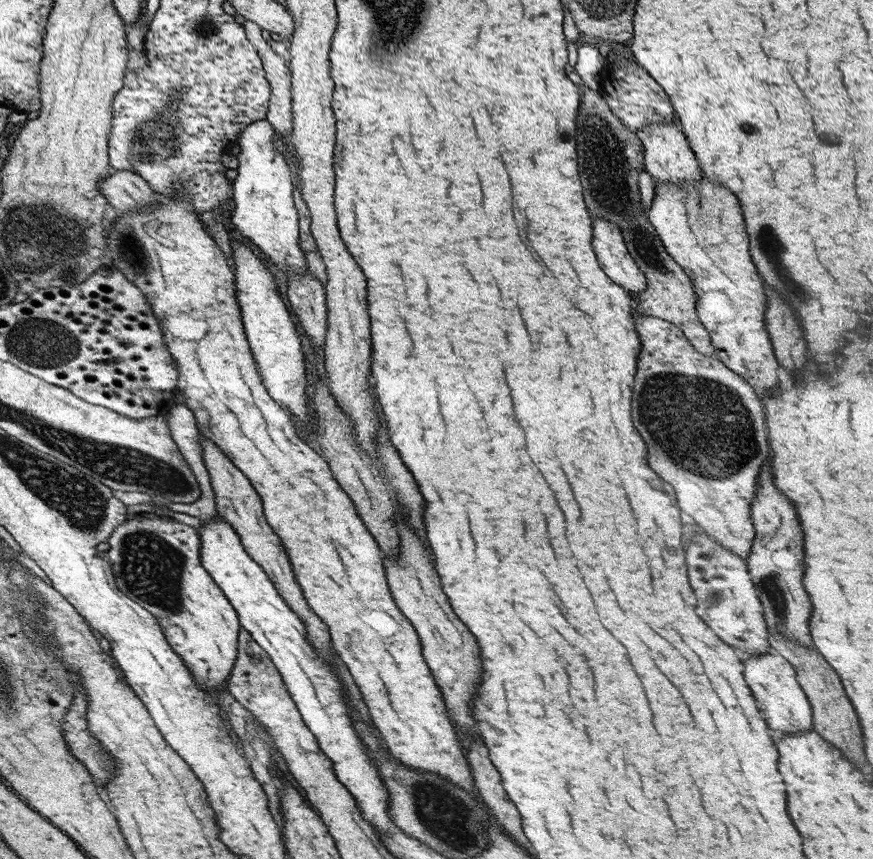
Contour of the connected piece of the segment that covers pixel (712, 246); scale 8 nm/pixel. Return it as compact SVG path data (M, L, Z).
M702 174L698 182L689 185L653 182L655 195L651 199L647 218L659 237L664 251L683 269L693 285L697 297L695 314L709 333L709 341L715 349L715 356L727 369L751 385L755 395L762 401L762 396L768 396L768 392L774 392L779 388L779 380L775 373L778 364L765 330L764 314L767 306L765 287L749 255L747 232L739 210L739 200L721 183L703 178Z

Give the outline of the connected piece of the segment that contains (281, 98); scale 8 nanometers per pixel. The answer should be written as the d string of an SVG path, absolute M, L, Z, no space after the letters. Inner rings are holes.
M249 20L242 24L245 36L255 48L265 71L265 79L269 83L270 96L265 120L271 123L275 134L289 135L292 131L290 113L290 74L283 57L278 56L261 36L261 28Z

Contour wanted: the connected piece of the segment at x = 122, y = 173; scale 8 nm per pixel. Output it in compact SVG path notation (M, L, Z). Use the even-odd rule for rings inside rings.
M111 169L111 174L99 180L100 192L115 208L117 214L143 212L149 206L157 206L157 197L141 176L129 170Z

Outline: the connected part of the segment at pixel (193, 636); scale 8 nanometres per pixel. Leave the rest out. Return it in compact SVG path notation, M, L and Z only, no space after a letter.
M131 514L113 528L106 541L109 549L102 556L109 563L115 586L127 598L148 610L157 619L169 647L184 660L195 685L207 691L215 702L218 702L218 690L227 686L237 654L240 624L235 609L199 562L198 532L197 529L185 524Z

